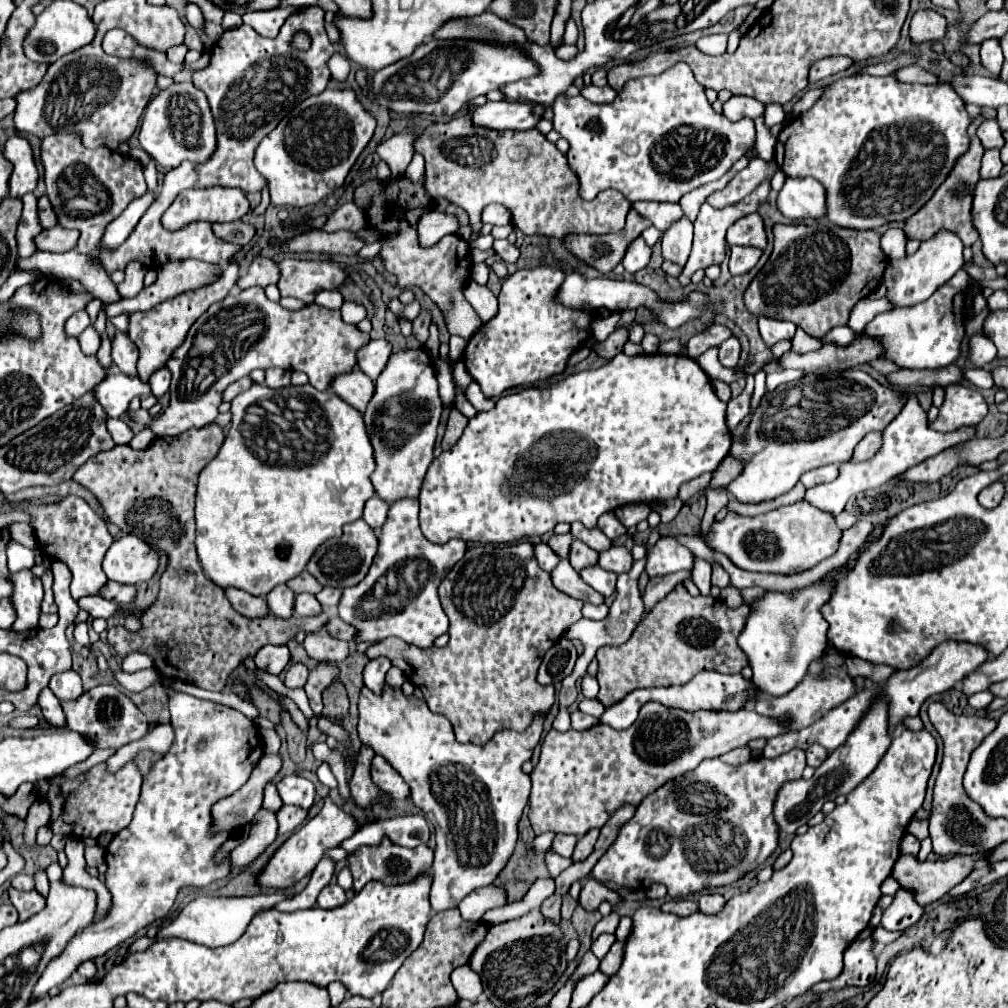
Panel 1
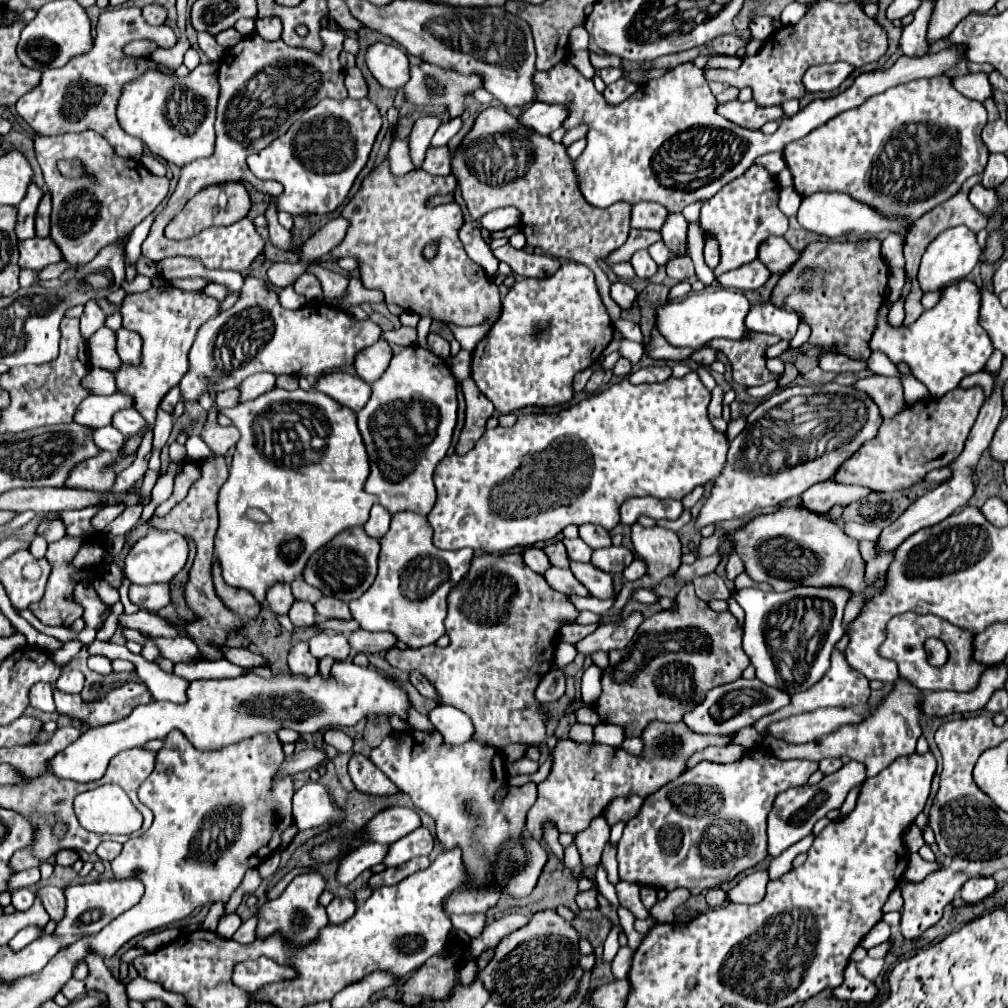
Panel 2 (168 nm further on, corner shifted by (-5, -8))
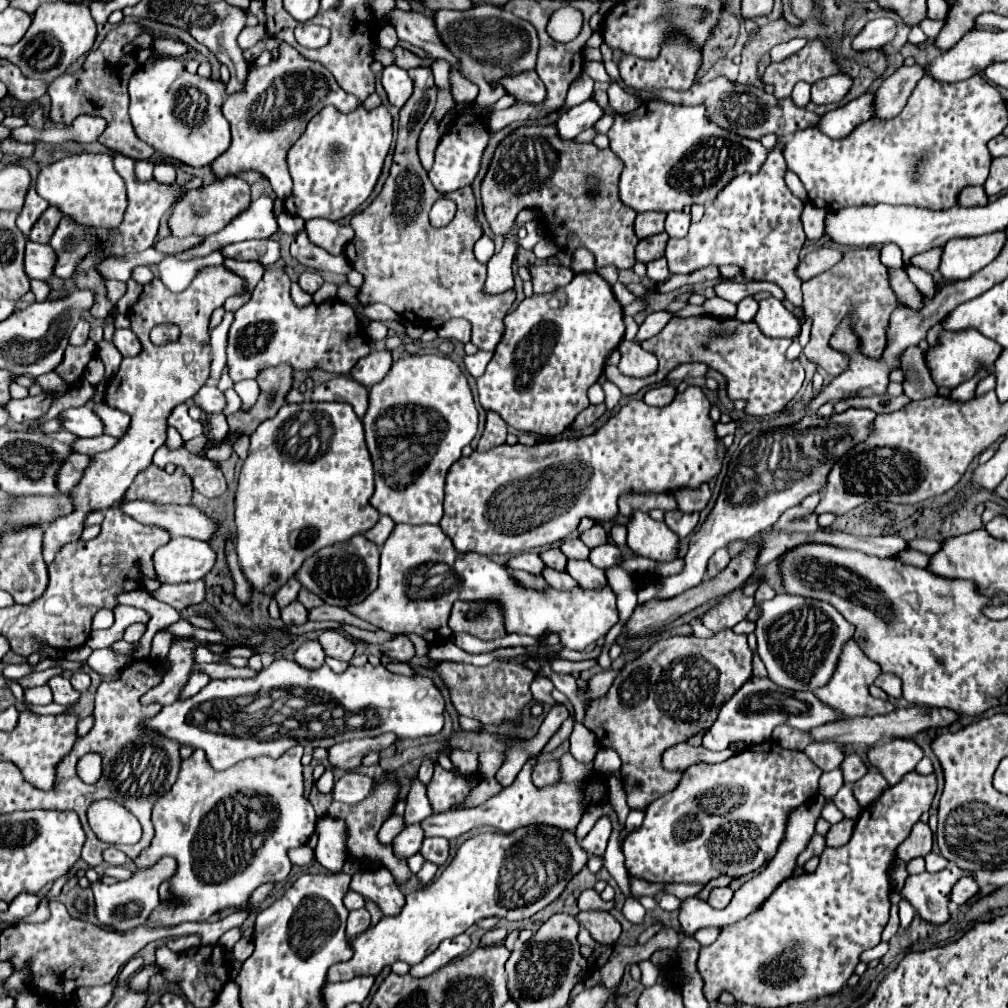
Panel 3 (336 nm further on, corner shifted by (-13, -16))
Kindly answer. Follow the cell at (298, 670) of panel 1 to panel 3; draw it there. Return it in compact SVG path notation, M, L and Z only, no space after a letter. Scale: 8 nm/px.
M308 640L294 652L294 662L306 670L318 670L320 666L324 666L324 658L326 654L318 640Z

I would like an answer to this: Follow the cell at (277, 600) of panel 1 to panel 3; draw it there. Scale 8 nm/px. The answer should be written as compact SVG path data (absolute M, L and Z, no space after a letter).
M294 578L294 580L288 580L288 584L284 584L278 592L276 592L276 602L280 608L286 608L292 600L298 598L298 592L300 592L300 582Z

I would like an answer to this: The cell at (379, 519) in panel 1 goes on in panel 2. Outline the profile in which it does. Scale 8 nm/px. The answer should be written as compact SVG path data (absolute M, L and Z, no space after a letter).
M374 504L372 512L370 512L370 520L364 524L364 530L368 532L368 536L380 540L390 528L390 514L386 512L384 506Z

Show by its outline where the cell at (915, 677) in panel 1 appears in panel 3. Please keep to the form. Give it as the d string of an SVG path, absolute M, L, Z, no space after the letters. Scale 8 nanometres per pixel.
M892 738L888 742L874 744L868 752L868 764L872 764L888 784L896 784L900 776L914 770L924 758L922 748L910 738Z

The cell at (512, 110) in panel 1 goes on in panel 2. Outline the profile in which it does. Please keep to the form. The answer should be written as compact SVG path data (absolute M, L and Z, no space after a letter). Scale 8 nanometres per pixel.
M534 102L522 116L520 122L528 128L532 128L534 132L548 136L554 130L558 130L564 120L568 118L568 108L560 106L560 104L544 104L544 102Z

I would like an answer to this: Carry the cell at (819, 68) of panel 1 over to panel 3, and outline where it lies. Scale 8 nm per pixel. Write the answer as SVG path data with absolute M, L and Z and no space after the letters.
M848 74L828 76L812 84L812 102L814 104L832 104L840 102L852 88L852 78Z

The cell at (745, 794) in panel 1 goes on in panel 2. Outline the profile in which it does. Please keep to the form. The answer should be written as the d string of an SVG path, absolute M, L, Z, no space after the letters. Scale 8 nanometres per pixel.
M764 746L750 748L740 760L730 764L698 762L692 770L684 772L684 776L678 776L672 784L660 788L656 796L648 796L640 812L626 824L622 840L618 842L620 880L658 886L668 892L674 888L688 888L692 894L700 894L706 888L734 880L738 872L756 866L768 856L766 816L772 810L774 798L790 786L804 786L816 770L818 762L776 760L776 756L772 756L772 752Z

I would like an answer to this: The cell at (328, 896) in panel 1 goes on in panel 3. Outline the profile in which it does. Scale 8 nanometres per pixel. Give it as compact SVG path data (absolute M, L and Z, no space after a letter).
M360 908L360 910L352 910L348 914L348 922L346 922L346 934L348 938L358 936L358 932L364 932L370 926L370 914L368 910Z

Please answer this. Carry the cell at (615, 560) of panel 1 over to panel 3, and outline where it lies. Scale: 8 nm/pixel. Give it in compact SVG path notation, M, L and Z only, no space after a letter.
M602 544L600 548L590 550L590 562L600 570L608 570L612 566L620 566L620 562L622 562L620 548L614 546L614 544Z

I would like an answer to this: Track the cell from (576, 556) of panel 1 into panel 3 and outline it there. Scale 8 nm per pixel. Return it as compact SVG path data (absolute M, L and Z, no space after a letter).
M572 536L572 538L566 538L560 546L560 550L566 554L568 560L588 560L590 556L590 548L582 544L580 538Z

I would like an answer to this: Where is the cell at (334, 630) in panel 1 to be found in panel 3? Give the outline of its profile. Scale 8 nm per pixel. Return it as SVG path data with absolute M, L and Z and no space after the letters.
M394 636L380 646L380 652L394 662L408 662L414 656L414 646L406 636Z

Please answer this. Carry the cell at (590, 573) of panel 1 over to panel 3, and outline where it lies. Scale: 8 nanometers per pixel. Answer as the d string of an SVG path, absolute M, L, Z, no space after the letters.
M570 560L566 566L566 572L586 590L596 590L596 588L604 588L608 584L606 574L596 570L594 564L590 564L588 560Z

